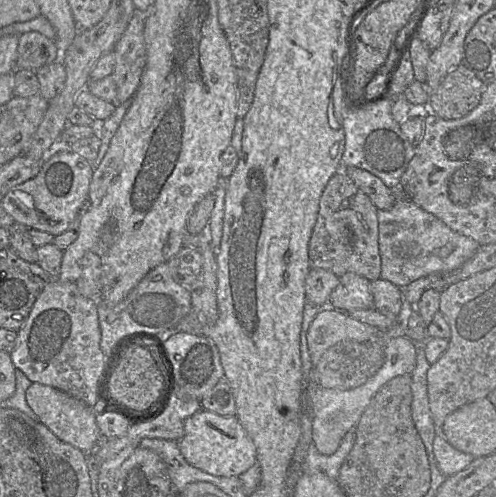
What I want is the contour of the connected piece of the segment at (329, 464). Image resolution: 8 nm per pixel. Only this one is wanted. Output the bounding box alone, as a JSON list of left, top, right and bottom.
[304,429,355,480]

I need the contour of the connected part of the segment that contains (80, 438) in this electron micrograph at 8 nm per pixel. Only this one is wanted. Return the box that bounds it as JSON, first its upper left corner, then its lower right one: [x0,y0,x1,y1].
[26,383,103,454]

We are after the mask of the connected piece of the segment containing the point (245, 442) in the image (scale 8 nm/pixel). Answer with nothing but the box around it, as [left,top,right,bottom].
[178,408,257,477]

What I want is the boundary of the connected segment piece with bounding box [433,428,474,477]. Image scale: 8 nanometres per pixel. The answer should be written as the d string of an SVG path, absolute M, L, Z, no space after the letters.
M442 428L435 434L433 453L438 467L445 477L464 470L474 460L473 455L454 448L442 435Z

